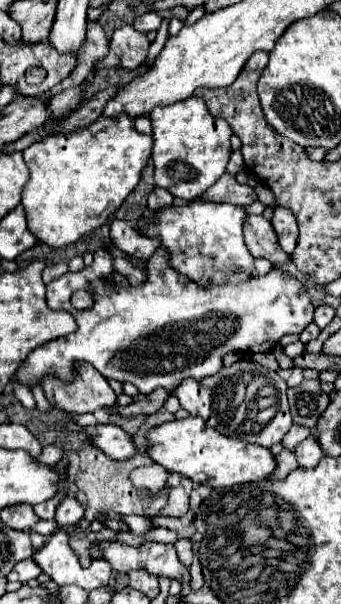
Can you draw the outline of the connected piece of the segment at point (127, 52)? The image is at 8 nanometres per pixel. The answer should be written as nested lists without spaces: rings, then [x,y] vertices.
[[[123,25],[119,27],[113,37],[111,37],[111,49],[109,55],[105,59],[101,59],[95,69],[111,69],[111,67],[125,67],[125,69],[137,69],[145,57],[147,57],[147,49],[149,49],[149,39],[147,35],[135,31],[131,25]]]

